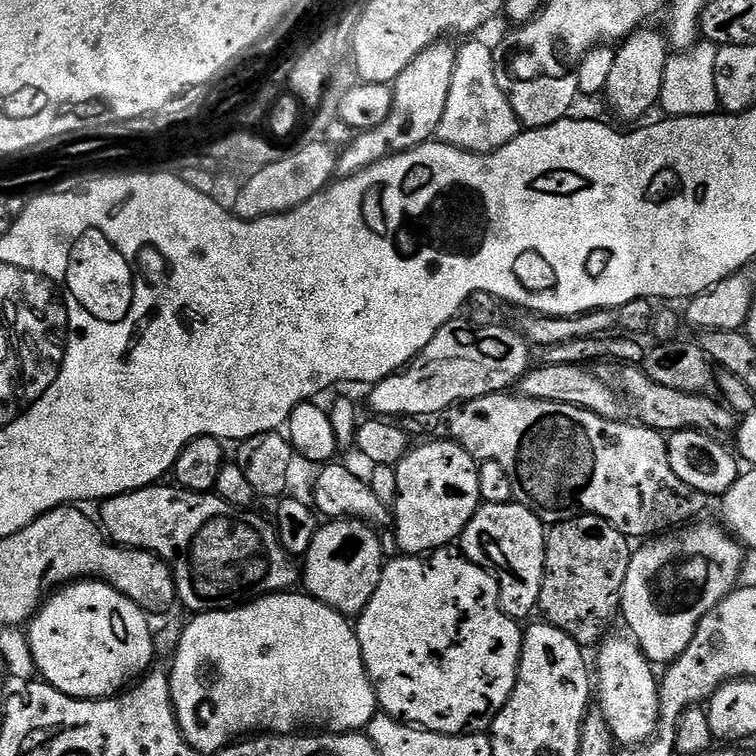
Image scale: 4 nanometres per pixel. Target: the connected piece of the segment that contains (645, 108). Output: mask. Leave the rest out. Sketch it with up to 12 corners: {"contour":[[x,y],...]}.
{"contour":[[663,31],[622,41],[603,95],[632,126],[660,103],[670,55]]}

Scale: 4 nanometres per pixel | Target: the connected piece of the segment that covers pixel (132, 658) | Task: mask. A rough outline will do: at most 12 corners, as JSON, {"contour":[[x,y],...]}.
{"contour":[[102,580],[26,625],[39,679],[106,700],[153,667],[149,613]]}

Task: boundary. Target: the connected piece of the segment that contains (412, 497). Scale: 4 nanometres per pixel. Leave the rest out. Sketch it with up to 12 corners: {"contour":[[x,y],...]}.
{"contour":[[455,440],[394,466],[396,547],[459,541],[482,503],[478,462]]}

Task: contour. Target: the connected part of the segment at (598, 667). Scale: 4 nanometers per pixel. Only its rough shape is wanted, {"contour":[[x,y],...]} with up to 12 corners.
{"contour":[[605,635],[594,700],[613,741],[637,748],[660,724],[654,665]]}

